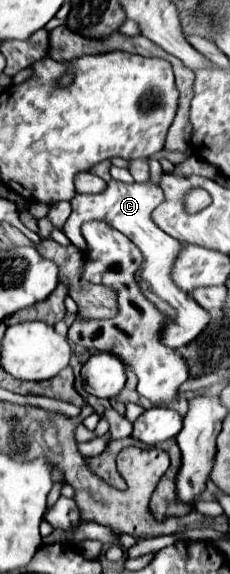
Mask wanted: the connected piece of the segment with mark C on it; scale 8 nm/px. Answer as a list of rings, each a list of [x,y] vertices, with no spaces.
[[[111,181],[107,185],[107,189],[101,195],[75,195],[71,199],[71,215],[67,219],[67,223],[63,225],[63,233],[69,237],[69,241],[79,247],[81,251],[85,251],[85,239],[81,235],[81,223],[89,221],[89,219],[103,219],[109,221],[109,225],[113,225],[117,231],[121,231],[123,235],[127,235],[141,251],[143,251],[143,267],[141,273],[137,273],[137,279],[141,283],[141,289],[145,291],[145,295],[157,305],[157,309],[161,309],[167,315],[167,323],[161,331],[161,341],[167,347],[179,349],[189,345],[209,323],[209,315],[205,309],[201,309],[189,295],[177,291],[175,283],[171,283],[171,267],[173,267],[173,259],[177,257],[177,251],[181,247],[181,243],[169,235],[165,235],[165,231],[161,231],[153,221],[151,221],[151,211],[163,201],[163,191],[161,185],[157,181],[145,181],[145,183],[119,183],[119,181]]]

